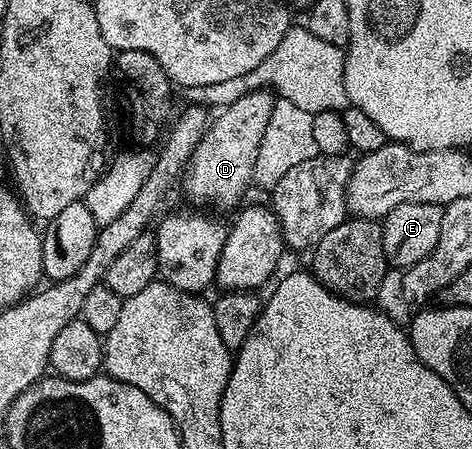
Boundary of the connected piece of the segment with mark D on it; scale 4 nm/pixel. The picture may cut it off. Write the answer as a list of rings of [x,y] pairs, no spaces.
[[[270,90],[250,91],[245,93],[245,97],[237,97],[233,105],[222,108],[216,114],[219,116],[210,120],[207,132],[203,134],[197,149],[193,149],[181,180],[181,191],[183,187],[184,193],[195,202],[192,204],[207,209],[220,207],[227,211],[230,207],[238,208],[244,202],[243,194],[247,186],[252,186],[261,137],[265,137],[265,125],[269,125],[275,100],[276,96]]]

